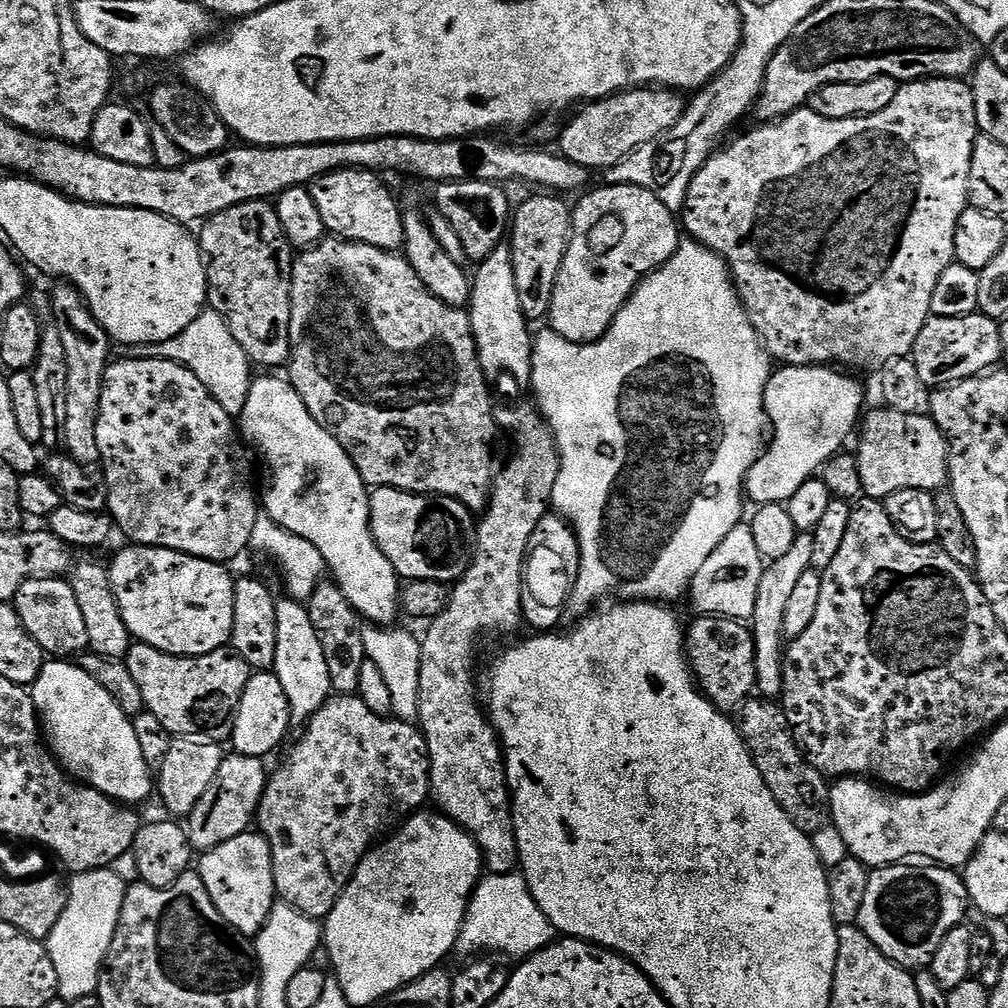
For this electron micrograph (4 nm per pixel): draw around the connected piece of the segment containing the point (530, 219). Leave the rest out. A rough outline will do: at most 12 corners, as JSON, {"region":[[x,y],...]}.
{"region":[[536,194],[510,220],[518,298],[543,321],[572,208]]}

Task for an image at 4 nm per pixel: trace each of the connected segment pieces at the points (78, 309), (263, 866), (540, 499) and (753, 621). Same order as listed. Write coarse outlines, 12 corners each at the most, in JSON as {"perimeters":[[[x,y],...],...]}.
{"perimeters":[[[67,282],[50,292],[66,358],[63,451],[95,465],[113,341]],[[256,830],[203,853],[218,914],[259,936],[278,903],[270,842]],[[531,403],[472,564],[420,640],[418,727],[435,807],[494,876],[519,869],[504,749],[472,639],[524,620],[530,534],[560,452]],[[797,535],[758,582],[750,627],[756,692],[784,691],[786,606],[812,568],[811,535]]]}

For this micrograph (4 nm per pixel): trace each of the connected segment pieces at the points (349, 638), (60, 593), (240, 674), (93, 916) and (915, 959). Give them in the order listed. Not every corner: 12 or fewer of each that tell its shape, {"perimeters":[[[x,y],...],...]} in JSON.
{"perimeters":[[[334,582],[306,602],[333,693],[355,696],[365,625]],[[67,579],[27,580],[14,607],[45,653],[88,648]],[[133,643],[142,702],[175,738],[232,739],[250,669],[231,647]],[[130,851],[73,875],[46,947],[65,1002],[97,995],[137,883]],[[871,869],[858,926],[901,968],[924,970],[965,923],[959,871]]]}

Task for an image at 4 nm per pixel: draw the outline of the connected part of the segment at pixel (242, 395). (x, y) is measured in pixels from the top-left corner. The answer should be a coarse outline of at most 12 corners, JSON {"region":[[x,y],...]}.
{"region":[[218,313],[182,334],[134,344],[129,360],[188,368],[234,418],[254,379]]}

